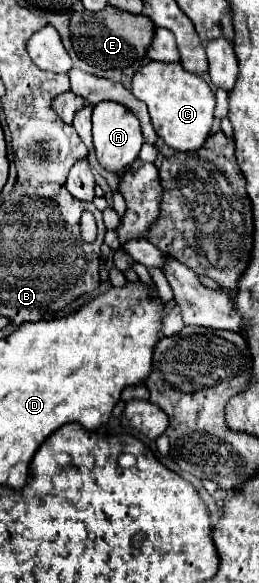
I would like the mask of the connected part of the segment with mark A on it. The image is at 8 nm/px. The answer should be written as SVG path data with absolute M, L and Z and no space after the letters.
M100 101L98 105L94 105L92 109L92 135L94 135L94 151L96 151L96 159L100 161L100 165L108 171L124 171L126 167L130 167L130 163L134 163L134 159L138 157L138 151L144 143L142 131L140 131L140 121L134 117L134 113L130 109L126 109L124 105L116 103L116 101Z

